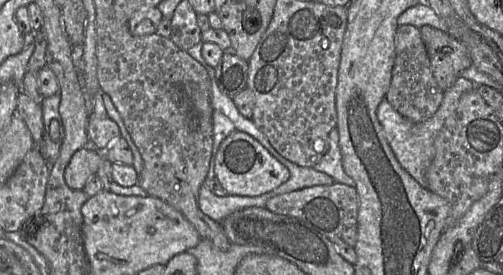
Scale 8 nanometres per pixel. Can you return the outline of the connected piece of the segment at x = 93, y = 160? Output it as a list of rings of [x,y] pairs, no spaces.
[[[94,147],[76,151],[64,171],[66,184],[75,190],[83,190],[90,176],[96,175],[103,160],[104,152]]]

